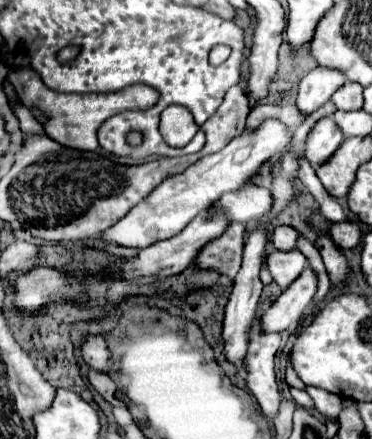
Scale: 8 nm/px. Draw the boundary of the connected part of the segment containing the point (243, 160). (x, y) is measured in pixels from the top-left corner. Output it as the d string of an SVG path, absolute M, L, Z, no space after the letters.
M275 118L263 122L263 126L257 132L243 132L221 152L209 154L185 172L161 182L143 202L133 206L115 226L111 226L111 230L105 230L99 236L99 240L127 248L145 248L153 242L179 234L187 226L187 222L191 222L191 218L203 214L225 192L239 190L241 186L245 186L251 174L259 172L263 162L267 162L269 158L279 158L279 154L287 148L289 140L291 136L287 132L287 126Z

